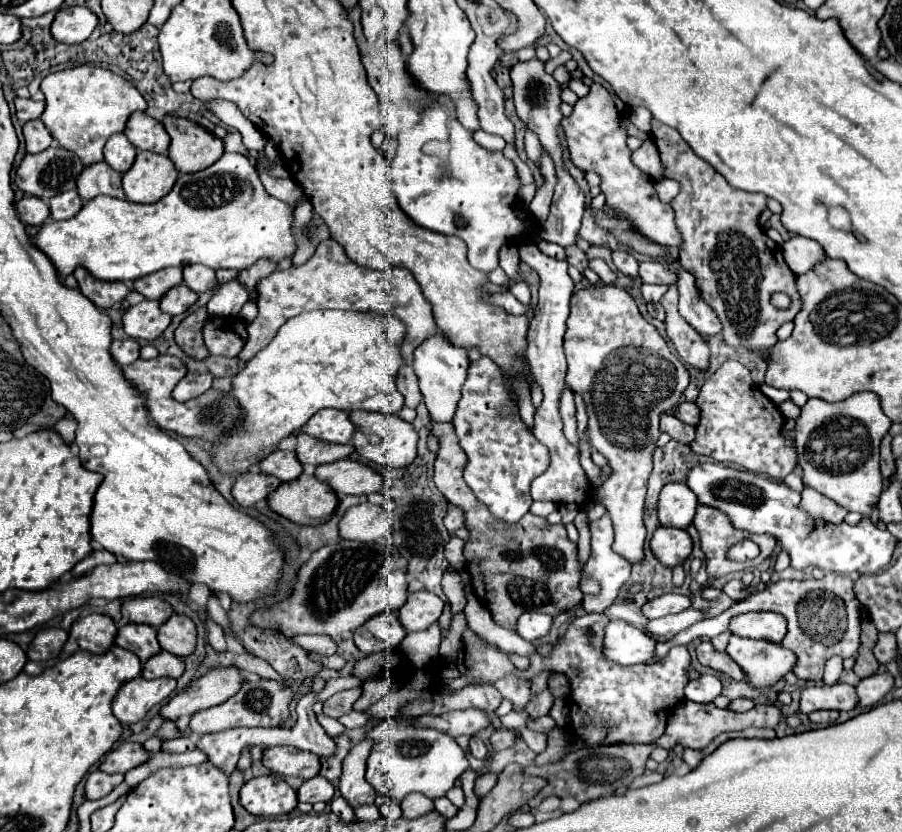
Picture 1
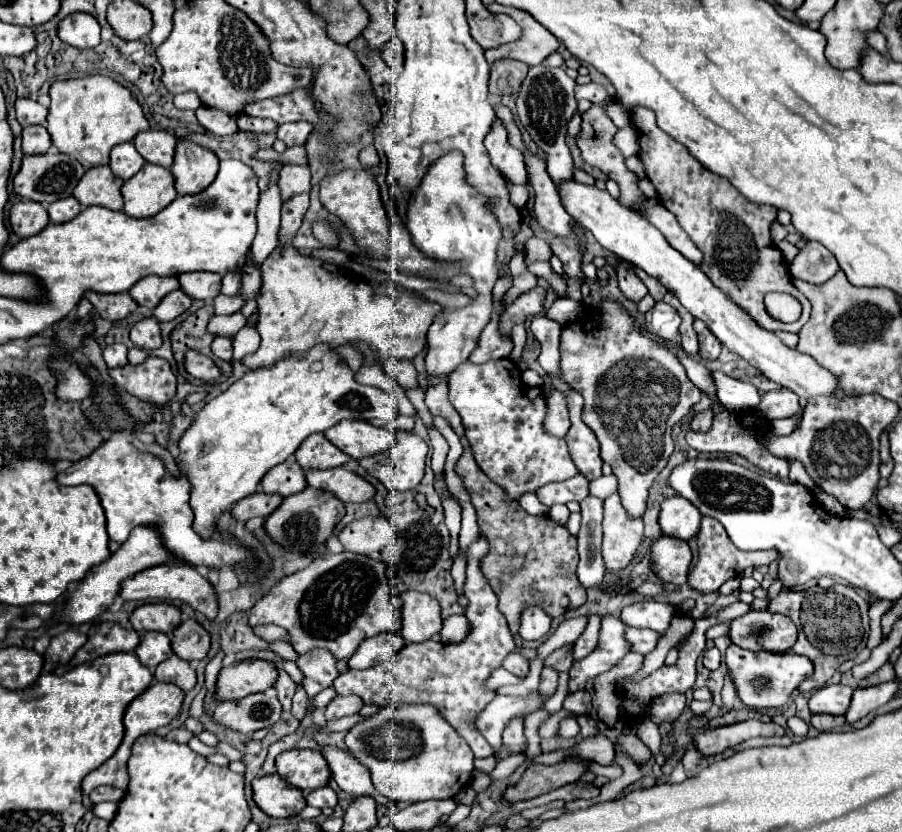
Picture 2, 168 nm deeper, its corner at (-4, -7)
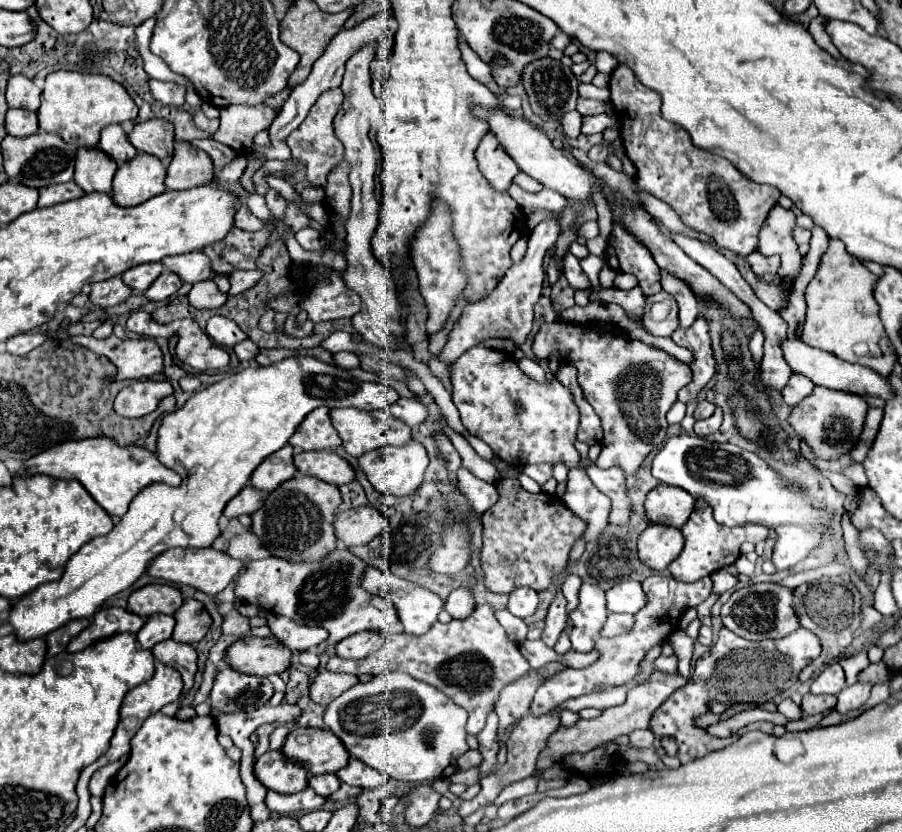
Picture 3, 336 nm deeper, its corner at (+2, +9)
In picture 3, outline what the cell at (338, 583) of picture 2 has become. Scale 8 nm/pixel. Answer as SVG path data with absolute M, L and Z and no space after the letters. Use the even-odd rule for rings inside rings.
M335 550L317 564L293 564L269 556L265 560L253 560L245 566L235 580L235 596L241 602L257 604L267 612L293 618L299 624L323 626L329 630L329 638L317 648L319 654L323 654L329 644L337 644L363 630L377 630L385 636L403 632L393 604L359 588L361 570L365 570L365 562L349 550Z

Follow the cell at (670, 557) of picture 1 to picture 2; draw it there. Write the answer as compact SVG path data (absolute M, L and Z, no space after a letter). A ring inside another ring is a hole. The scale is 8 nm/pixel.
M661 536L651 548L651 564L663 582L685 584L691 566L691 548L679 538Z

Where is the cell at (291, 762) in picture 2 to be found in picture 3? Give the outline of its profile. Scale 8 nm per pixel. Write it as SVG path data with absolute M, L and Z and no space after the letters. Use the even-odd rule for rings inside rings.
M295 728L287 736L283 752L289 760L309 768L311 774L335 774L349 762L341 740L321 728Z

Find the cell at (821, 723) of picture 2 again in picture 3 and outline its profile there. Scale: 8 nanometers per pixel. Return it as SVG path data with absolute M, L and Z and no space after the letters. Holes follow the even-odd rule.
M807 694L803 696L803 702L801 702L801 708L807 716L811 714L819 714L827 708L833 708L837 704L837 698L835 696L815 696L815 694Z

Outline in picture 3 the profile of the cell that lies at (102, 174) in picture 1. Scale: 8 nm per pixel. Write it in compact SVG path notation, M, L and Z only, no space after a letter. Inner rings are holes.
M79 148L75 156L75 182L89 192L111 192L117 164L99 148Z

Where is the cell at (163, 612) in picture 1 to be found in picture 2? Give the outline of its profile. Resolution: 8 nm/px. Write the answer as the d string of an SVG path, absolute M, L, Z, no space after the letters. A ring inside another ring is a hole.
M145 604L135 608L131 614L131 626L137 634L155 630L163 634L171 634L181 624L181 612L173 604Z

